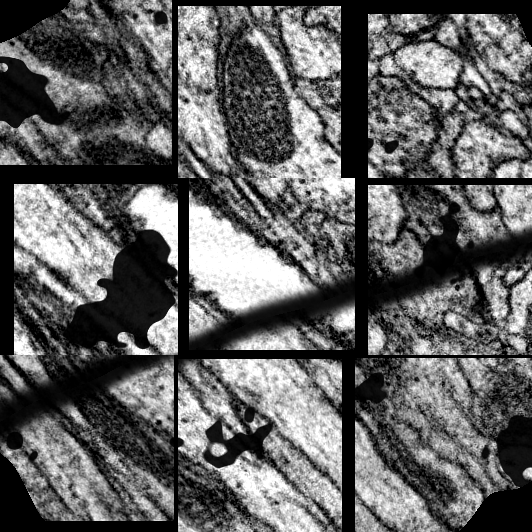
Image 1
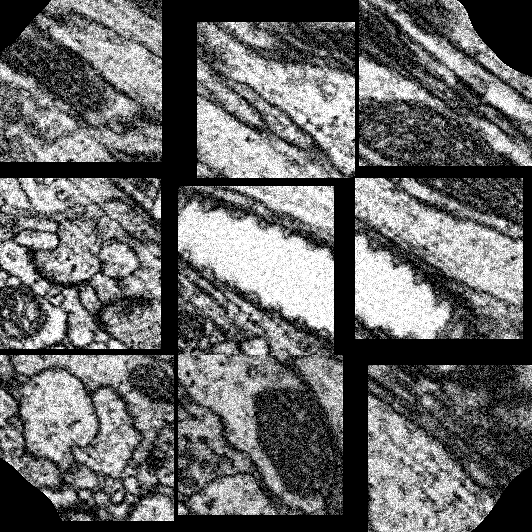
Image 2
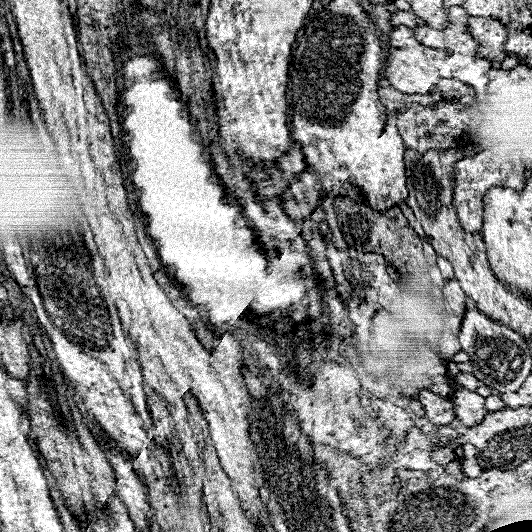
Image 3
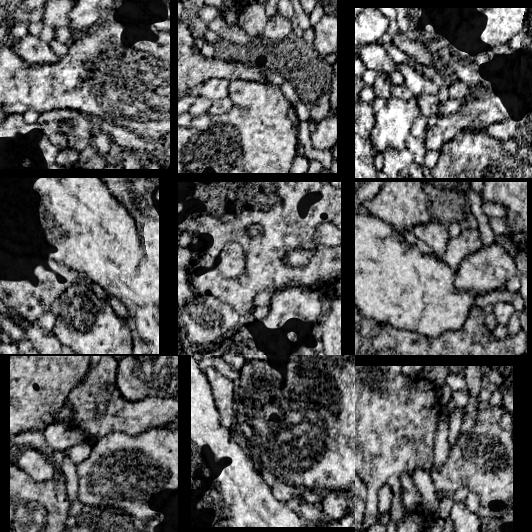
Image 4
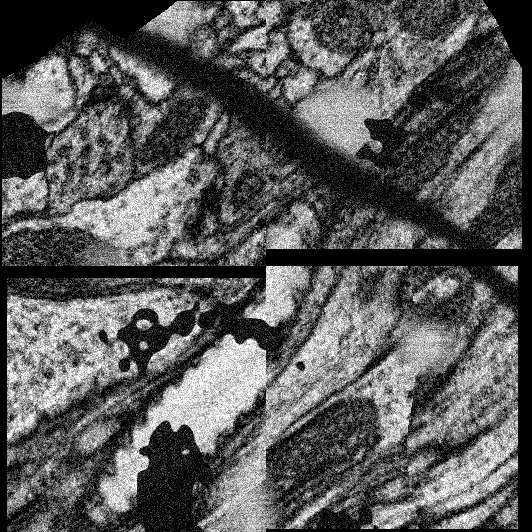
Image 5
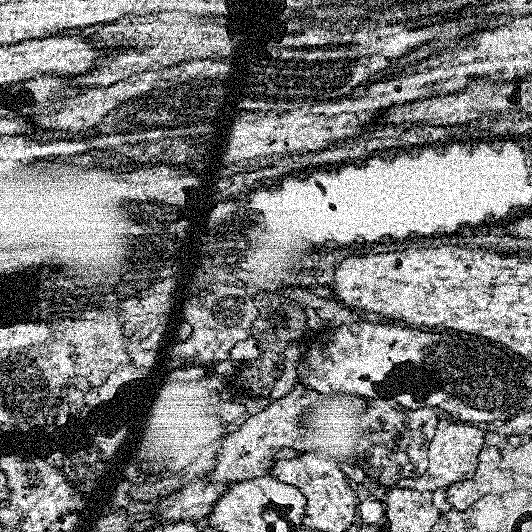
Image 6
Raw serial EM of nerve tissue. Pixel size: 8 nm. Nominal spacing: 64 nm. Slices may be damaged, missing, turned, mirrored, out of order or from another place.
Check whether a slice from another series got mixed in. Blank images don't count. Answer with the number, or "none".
4

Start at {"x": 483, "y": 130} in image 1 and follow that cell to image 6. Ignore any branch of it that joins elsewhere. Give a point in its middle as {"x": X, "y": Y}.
{"x": 332, "y": 503}

